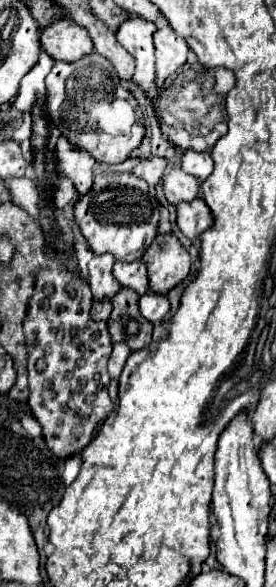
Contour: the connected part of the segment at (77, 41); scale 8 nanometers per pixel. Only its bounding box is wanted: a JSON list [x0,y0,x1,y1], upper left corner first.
[40,18,94,62]

